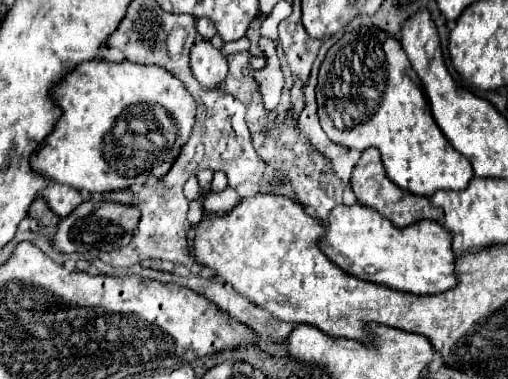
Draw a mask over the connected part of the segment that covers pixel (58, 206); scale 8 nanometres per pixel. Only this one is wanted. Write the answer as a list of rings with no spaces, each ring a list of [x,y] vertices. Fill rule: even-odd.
[[[48,184],[42,192],[42,198],[46,200],[48,208],[60,218],[66,218],[78,204],[84,202],[78,190],[70,186],[62,186],[62,184]]]

